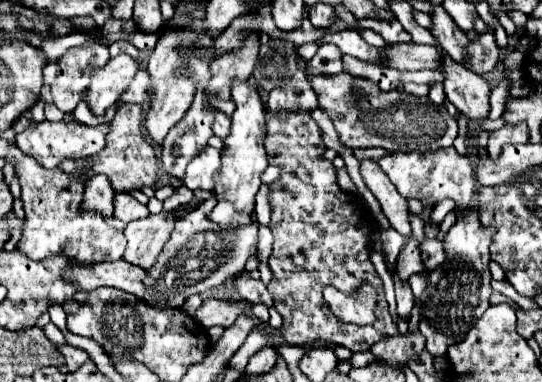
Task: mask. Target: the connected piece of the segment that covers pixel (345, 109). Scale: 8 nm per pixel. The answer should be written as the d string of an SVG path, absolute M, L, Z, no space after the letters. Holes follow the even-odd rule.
M308 74L308 82L312 84L320 108L332 118L334 128L340 136L340 142L348 148L370 148L380 146L386 150L434 150L450 146L458 134L458 124L454 118L448 116L446 108L432 104L426 96L410 96L406 92L384 92L376 84L366 78L358 78L356 86L362 88L360 100L350 100L350 74ZM404 112L408 112L408 120L404 122ZM448 128L448 132L446 132Z

